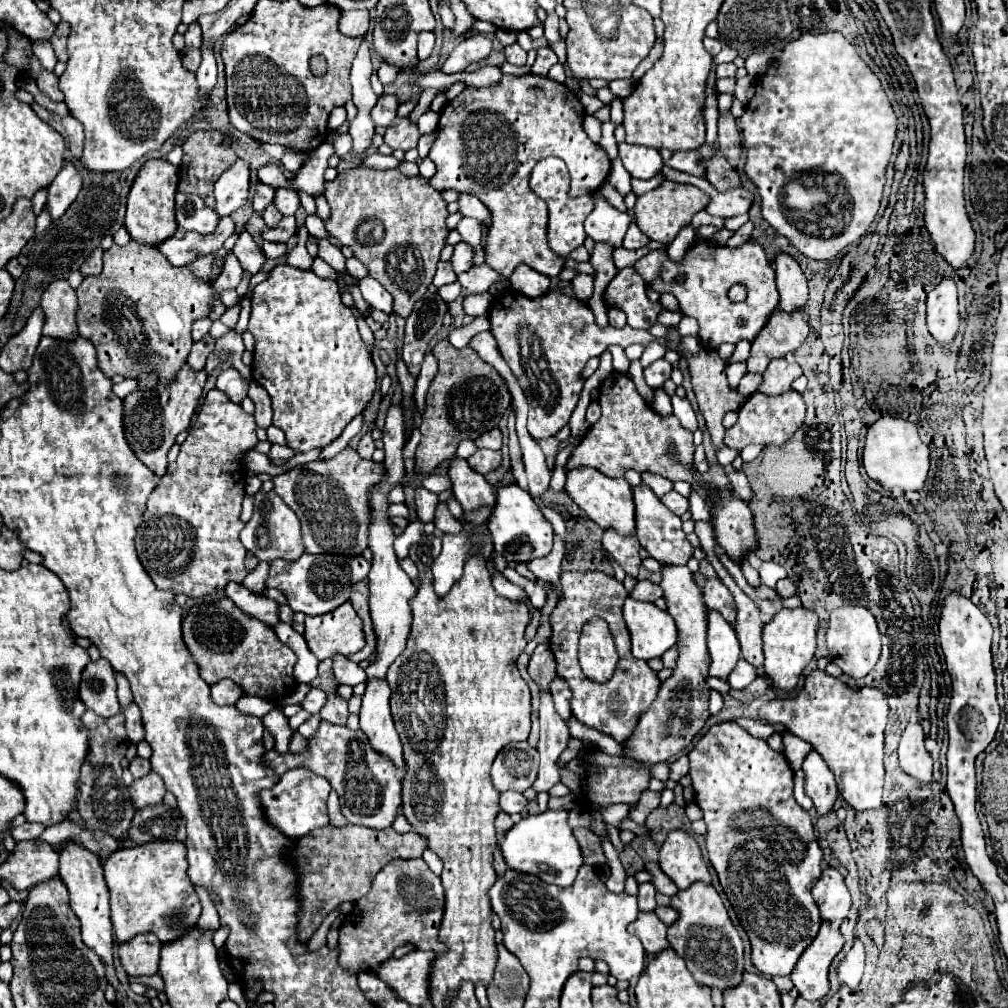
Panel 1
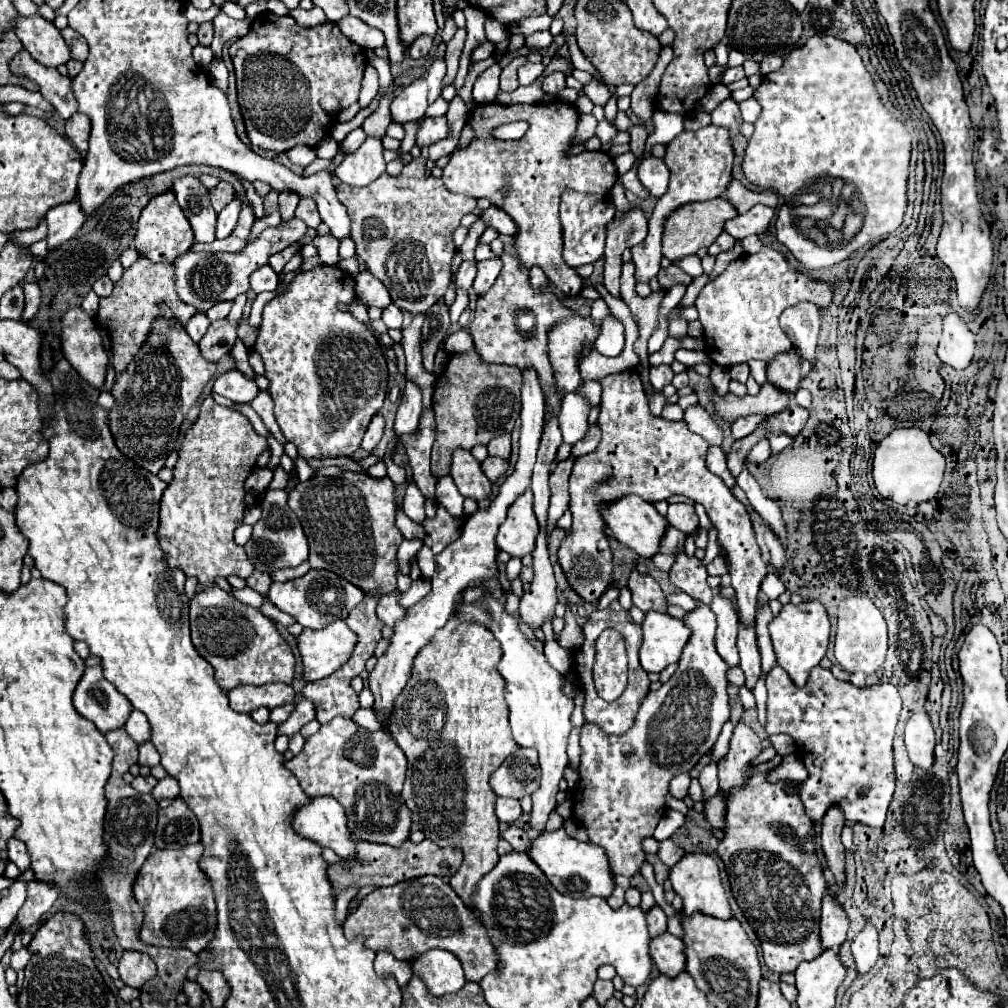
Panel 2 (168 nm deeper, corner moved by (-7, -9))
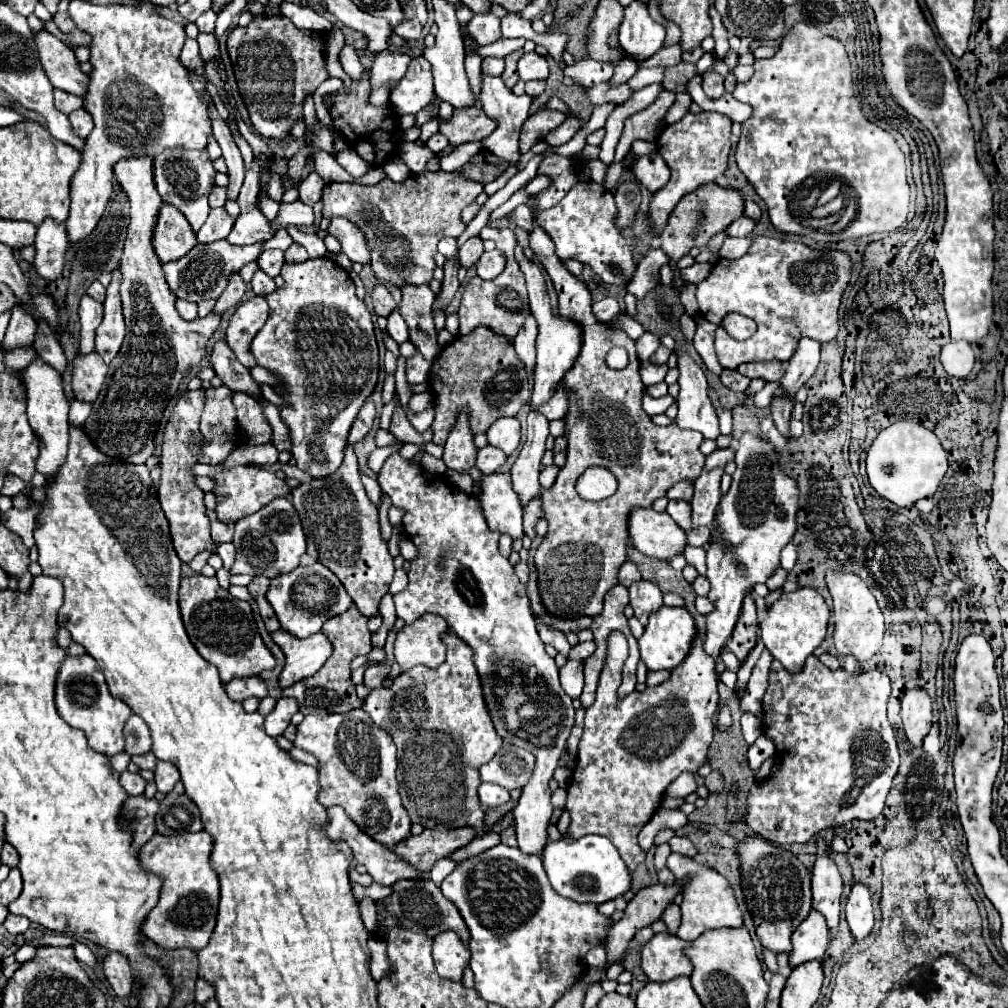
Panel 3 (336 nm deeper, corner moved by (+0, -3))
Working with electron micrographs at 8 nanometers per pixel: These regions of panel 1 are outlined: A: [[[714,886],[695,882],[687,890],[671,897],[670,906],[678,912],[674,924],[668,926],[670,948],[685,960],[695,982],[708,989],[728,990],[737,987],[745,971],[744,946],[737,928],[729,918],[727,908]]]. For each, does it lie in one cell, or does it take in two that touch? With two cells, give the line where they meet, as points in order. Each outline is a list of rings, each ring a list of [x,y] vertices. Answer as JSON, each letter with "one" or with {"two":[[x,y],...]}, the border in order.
{"A":"one"}

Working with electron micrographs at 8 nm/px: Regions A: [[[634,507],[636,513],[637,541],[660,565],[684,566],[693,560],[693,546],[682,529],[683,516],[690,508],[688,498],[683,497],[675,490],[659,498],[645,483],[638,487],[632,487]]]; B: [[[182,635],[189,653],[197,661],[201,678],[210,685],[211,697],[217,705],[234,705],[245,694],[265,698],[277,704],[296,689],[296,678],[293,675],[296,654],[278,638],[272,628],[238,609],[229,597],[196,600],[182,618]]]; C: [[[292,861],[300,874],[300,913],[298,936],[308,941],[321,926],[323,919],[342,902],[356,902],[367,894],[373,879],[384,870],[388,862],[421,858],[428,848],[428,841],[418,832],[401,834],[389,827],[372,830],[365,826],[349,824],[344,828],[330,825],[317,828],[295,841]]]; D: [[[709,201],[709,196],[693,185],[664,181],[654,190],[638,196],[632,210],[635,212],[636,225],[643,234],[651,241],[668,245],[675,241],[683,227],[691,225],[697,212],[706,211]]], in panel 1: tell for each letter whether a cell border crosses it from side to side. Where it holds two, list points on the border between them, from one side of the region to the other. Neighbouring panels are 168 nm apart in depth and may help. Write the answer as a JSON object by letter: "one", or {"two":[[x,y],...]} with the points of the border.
{"A":{"two":[[660,498],[669,508],[679,517]]},"B":{"two":[[210,685],[221,679],[232,679],[245,693]]},"C":"one","D":"one"}

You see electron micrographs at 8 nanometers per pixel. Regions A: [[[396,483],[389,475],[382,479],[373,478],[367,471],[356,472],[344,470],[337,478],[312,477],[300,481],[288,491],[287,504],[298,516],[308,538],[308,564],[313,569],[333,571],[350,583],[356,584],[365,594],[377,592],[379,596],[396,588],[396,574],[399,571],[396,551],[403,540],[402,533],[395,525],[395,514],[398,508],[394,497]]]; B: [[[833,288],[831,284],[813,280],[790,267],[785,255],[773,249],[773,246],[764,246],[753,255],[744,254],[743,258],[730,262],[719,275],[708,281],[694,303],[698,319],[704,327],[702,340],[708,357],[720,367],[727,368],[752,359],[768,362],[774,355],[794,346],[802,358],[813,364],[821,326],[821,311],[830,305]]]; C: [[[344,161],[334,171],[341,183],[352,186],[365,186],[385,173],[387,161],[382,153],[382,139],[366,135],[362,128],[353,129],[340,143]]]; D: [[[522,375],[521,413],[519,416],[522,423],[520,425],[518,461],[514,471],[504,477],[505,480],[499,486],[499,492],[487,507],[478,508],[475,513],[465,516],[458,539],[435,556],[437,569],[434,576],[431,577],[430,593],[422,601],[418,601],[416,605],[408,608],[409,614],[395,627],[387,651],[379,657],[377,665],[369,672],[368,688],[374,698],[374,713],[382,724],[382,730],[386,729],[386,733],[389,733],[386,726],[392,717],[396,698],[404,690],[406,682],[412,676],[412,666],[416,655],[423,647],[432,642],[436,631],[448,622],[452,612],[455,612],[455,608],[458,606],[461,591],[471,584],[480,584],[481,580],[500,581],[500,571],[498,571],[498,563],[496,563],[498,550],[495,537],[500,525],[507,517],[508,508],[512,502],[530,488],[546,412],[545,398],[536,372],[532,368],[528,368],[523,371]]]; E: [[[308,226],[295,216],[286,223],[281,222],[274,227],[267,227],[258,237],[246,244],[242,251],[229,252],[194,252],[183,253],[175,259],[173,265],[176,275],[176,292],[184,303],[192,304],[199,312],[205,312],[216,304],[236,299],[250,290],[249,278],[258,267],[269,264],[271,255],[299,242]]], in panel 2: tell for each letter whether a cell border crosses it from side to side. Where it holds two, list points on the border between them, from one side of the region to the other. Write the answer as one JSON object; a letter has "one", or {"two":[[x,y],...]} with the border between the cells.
{"A":"one","B":{"two":[[820,311],[810,300],[800,300],[789,306],[778,317],[779,327],[793,345]]},"C":{"two":[[366,136],[354,152],[345,155]]},"D":"one","E":"one"}

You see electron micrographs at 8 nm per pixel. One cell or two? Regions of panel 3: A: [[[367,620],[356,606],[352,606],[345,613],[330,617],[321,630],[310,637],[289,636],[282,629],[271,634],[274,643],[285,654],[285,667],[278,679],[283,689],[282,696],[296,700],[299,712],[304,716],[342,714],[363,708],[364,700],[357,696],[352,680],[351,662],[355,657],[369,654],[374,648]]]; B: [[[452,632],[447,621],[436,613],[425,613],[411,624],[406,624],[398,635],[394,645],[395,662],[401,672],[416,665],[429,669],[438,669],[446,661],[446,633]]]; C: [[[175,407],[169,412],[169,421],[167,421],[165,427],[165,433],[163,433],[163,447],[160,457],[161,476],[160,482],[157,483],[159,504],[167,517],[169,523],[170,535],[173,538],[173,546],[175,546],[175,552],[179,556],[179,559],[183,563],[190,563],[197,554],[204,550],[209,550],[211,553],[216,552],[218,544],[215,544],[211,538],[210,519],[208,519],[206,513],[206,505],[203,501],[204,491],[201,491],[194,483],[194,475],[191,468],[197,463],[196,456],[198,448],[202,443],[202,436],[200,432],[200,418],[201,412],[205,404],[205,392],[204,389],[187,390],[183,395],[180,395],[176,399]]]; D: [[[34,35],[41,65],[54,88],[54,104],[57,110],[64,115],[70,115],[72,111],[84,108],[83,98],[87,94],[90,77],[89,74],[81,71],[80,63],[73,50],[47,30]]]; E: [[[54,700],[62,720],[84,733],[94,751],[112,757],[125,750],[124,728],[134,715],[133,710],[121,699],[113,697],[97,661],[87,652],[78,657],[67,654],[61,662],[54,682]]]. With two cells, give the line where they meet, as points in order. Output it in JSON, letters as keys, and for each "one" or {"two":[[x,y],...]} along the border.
{"A":{"two":[[321,630],[332,646],[329,656],[315,672],[283,689]]},"B":"one","C":"one","D":{"two":[[54,88],[59,88],[62,91],[70,92],[82,98]]},"E":"one"}

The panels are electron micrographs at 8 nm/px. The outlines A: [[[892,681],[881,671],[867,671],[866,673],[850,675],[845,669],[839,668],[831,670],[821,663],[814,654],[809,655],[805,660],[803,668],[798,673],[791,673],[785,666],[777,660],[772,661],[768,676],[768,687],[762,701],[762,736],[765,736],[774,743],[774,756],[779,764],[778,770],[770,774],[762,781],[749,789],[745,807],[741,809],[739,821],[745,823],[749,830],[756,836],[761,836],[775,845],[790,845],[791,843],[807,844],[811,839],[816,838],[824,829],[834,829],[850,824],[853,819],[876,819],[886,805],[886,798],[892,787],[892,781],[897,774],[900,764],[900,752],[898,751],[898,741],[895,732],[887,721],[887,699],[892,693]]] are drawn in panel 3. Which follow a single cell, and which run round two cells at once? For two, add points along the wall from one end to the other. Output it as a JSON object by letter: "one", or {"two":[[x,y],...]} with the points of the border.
{"A":"one"}

